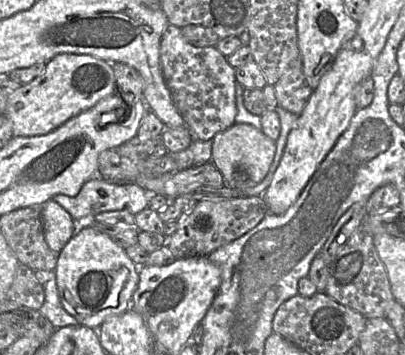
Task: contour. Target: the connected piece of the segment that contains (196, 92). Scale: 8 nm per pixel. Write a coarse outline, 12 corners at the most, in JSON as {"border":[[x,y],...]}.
{"border":[[168,24],[160,64],[193,140],[235,123],[235,68]]}

